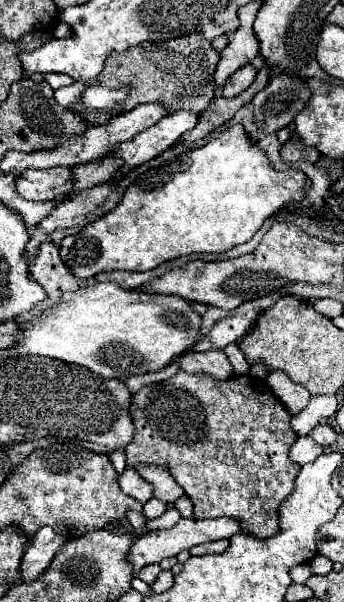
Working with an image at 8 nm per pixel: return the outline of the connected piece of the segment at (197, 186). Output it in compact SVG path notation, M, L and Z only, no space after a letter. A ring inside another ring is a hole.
M233 124L221 130L205 146L189 150L173 160L167 160L163 166L145 172L139 178L139 184L135 180L125 190L121 202L111 212L87 224L77 236L67 236L61 242L61 260L77 278L87 280L99 272L111 270L151 270L167 260L193 252L227 252L239 244L245 244L267 218L287 206L299 204L305 198L307 176L301 170L275 170L271 162L267 162L267 154L251 142L243 124Z

